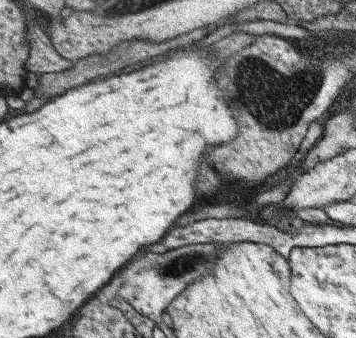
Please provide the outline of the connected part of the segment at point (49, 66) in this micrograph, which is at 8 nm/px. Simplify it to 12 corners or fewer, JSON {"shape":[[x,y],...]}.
{"shape":[[31,24],[26,67],[37,76],[63,72],[76,62],[65,58],[46,30]]}

